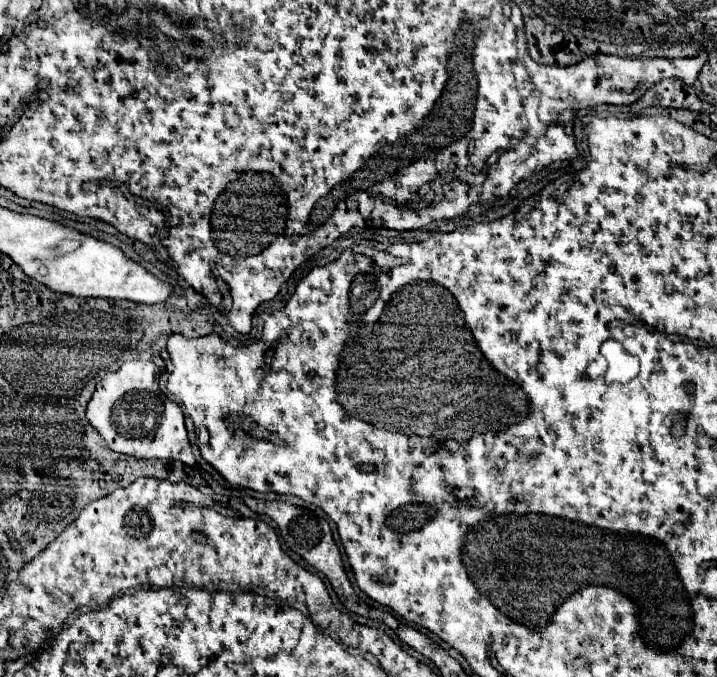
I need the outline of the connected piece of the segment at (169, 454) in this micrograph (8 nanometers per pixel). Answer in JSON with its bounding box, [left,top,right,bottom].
[86,361,196,467]

